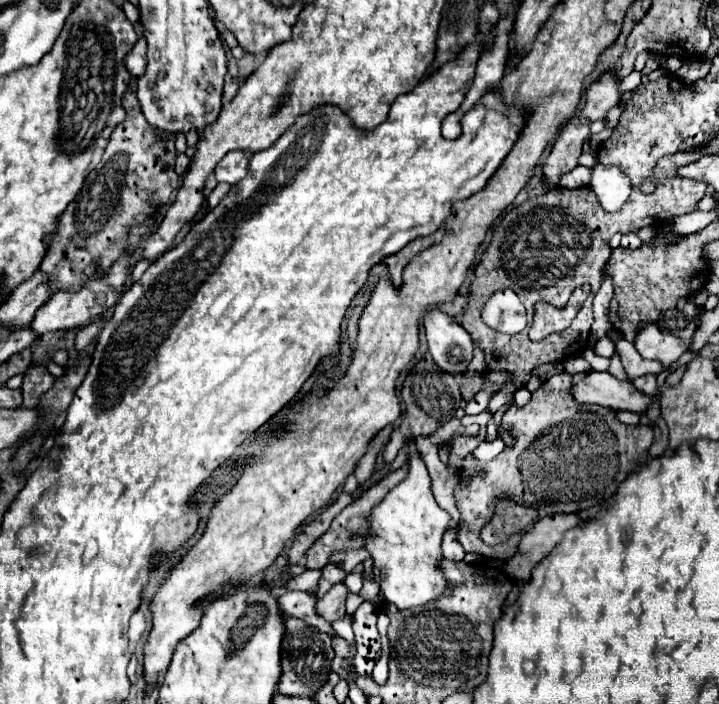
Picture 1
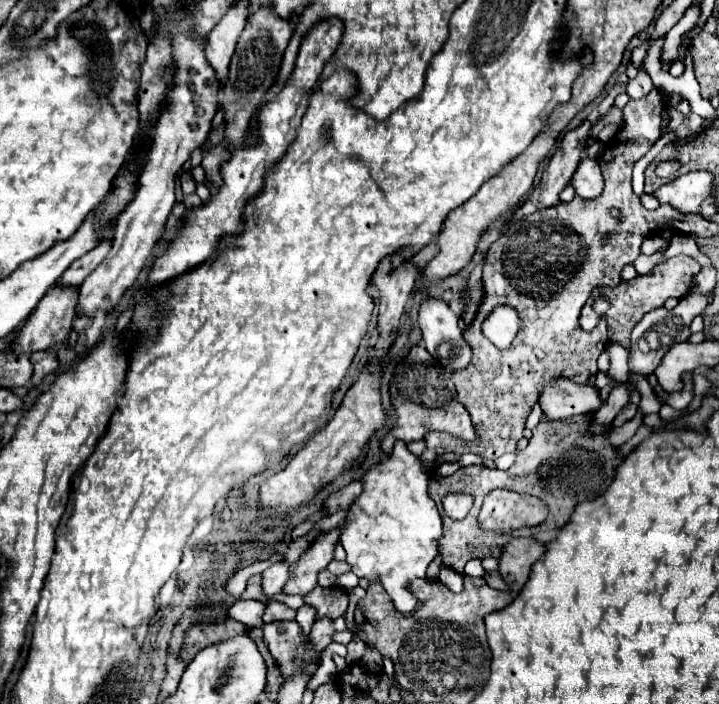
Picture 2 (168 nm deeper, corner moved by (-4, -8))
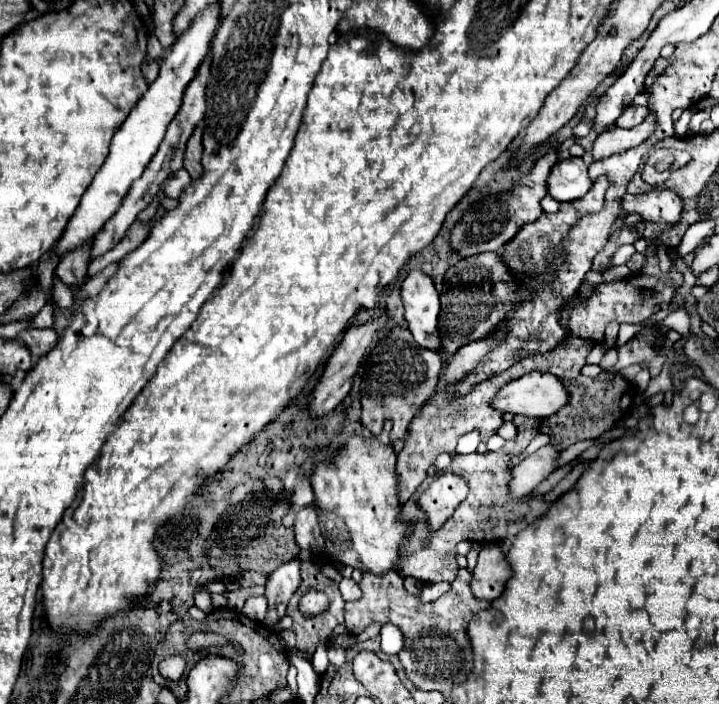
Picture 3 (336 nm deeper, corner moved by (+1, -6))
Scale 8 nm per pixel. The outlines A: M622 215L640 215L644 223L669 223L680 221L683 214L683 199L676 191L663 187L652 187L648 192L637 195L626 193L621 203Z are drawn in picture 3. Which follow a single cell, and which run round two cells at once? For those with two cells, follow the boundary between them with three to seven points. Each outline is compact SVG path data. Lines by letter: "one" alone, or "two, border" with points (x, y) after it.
A: one

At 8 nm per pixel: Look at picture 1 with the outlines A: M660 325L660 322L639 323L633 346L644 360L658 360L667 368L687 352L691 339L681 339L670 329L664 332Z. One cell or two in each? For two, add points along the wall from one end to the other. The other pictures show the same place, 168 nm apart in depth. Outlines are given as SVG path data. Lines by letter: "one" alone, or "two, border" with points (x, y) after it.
A: one

